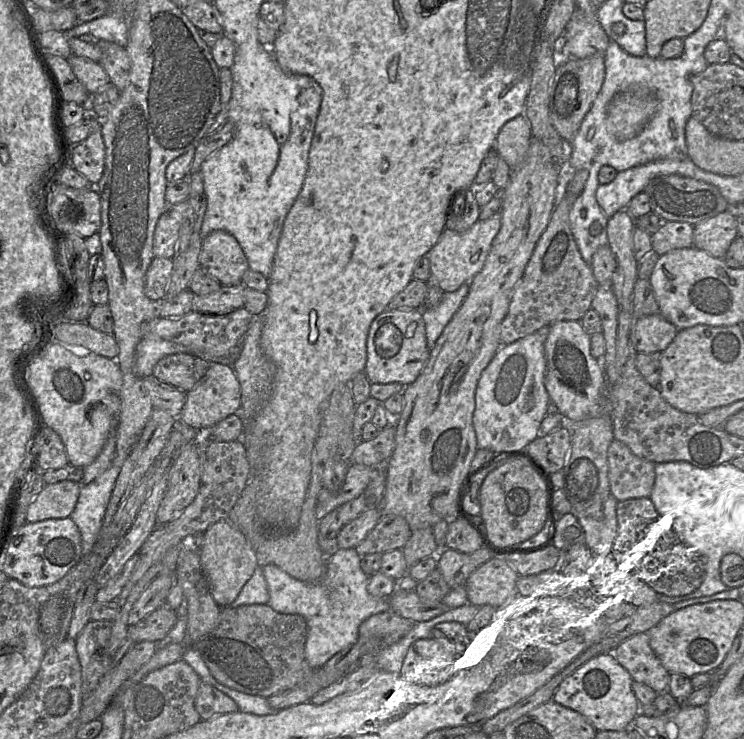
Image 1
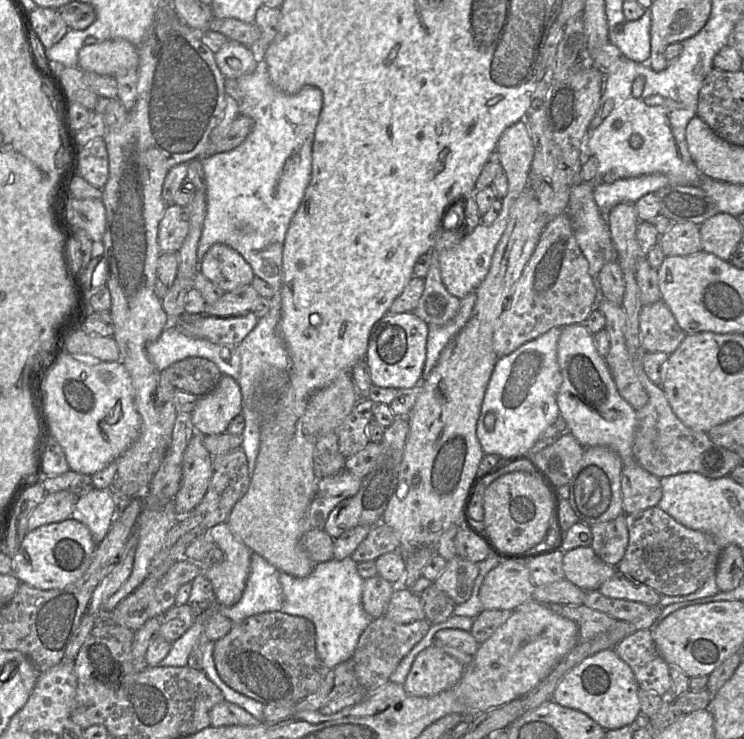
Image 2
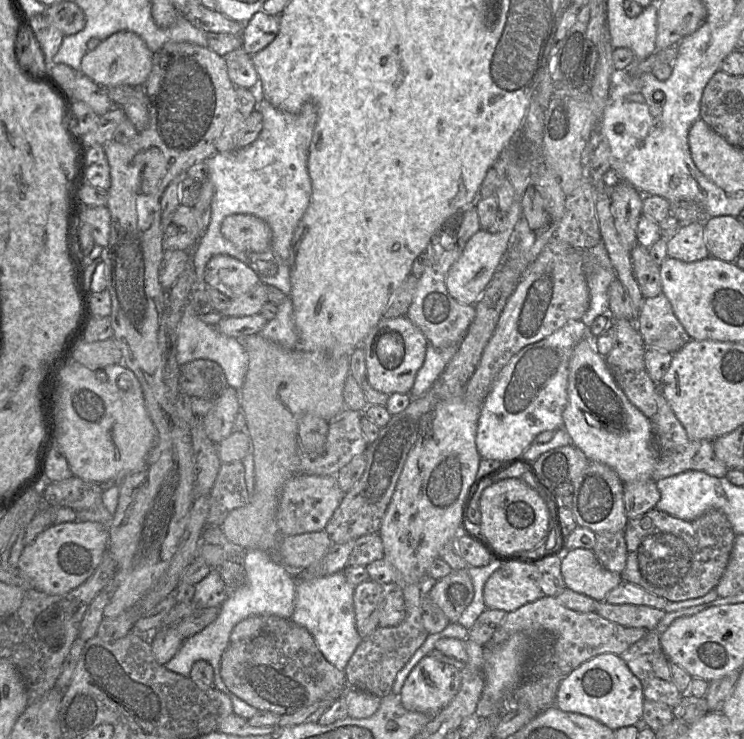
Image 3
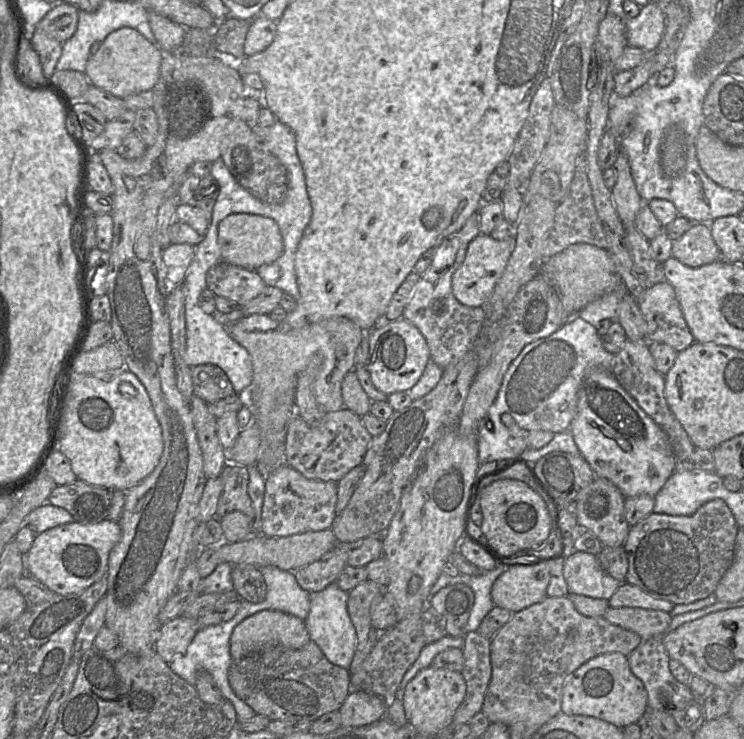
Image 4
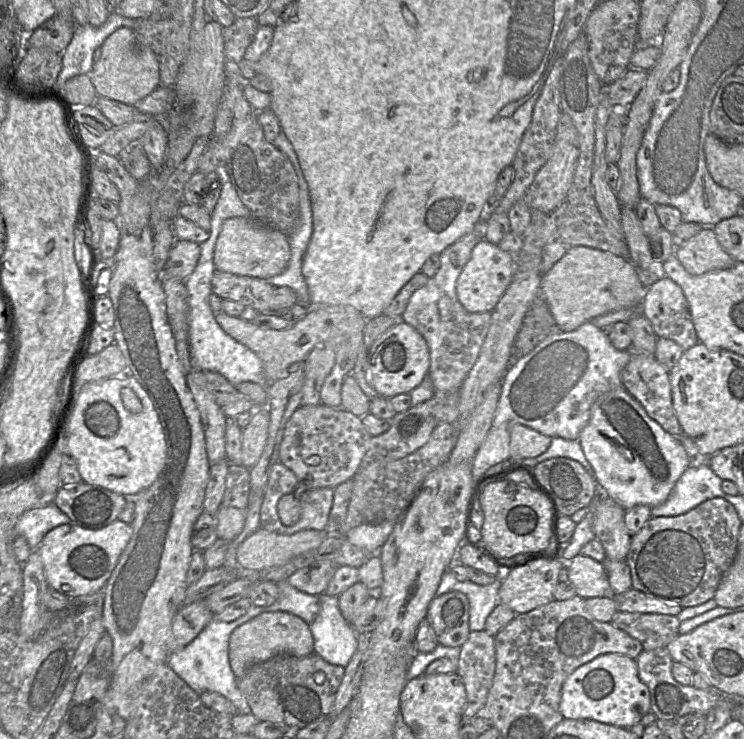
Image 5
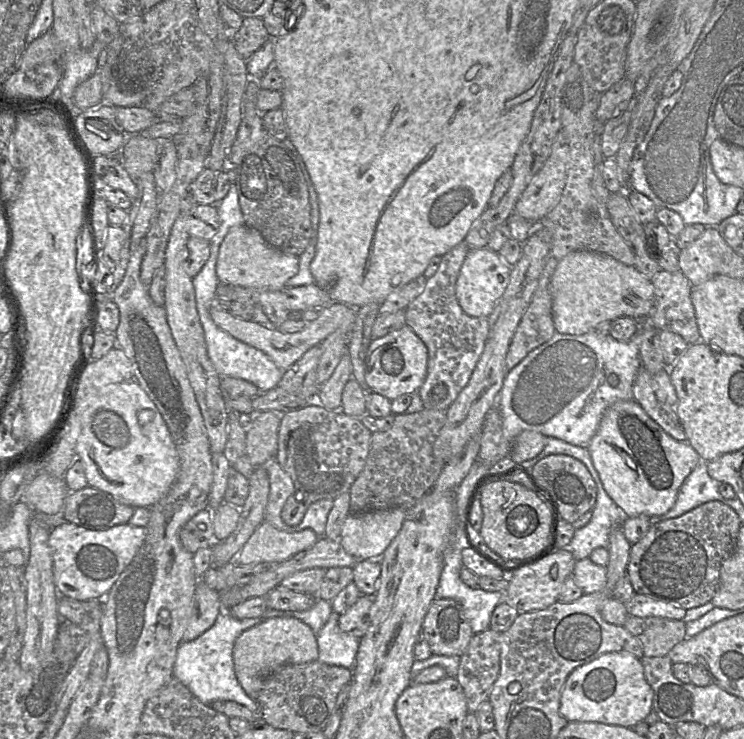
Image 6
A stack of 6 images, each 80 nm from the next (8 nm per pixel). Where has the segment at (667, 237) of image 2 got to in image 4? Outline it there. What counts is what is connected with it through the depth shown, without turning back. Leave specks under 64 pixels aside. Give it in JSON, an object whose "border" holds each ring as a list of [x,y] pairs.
{"border":[[[702,224],[693,225],[679,239],[672,242],[671,256],[691,268],[721,260],[709,226]]]}

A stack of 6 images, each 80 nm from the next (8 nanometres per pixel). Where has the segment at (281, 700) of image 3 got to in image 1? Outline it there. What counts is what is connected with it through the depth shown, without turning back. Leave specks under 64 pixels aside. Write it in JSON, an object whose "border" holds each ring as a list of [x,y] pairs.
{"border":[[[268,604],[221,607],[216,627],[194,644],[213,677],[221,684],[268,699],[294,688],[315,669],[306,658],[309,628],[305,618],[282,614]]]}

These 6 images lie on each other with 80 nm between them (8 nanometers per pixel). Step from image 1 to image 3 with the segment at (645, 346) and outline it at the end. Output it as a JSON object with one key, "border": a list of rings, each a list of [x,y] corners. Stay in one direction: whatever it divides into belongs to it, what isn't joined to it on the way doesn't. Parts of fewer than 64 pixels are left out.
{"border":[[[663,293],[643,300],[636,327],[647,348],[668,353],[675,353],[691,340]]]}

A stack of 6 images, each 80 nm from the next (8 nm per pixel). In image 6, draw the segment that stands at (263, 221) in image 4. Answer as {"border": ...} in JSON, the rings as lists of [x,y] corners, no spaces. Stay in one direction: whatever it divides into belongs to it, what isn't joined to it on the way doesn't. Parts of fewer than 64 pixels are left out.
{"border":[[[245,224],[232,227],[219,247],[218,258],[216,262],[216,275],[219,283],[233,284],[243,287],[256,289],[281,290],[286,282],[297,275],[299,271],[299,257],[285,253],[271,246],[261,235],[261,233]]]}

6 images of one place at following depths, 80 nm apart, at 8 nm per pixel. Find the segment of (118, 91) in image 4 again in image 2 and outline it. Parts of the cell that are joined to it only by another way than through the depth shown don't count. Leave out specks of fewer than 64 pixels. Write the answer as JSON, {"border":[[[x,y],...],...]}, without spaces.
{"border":[[[110,39],[84,45],[78,52],[78,67],[83,71],[115,77],[137,69],[137,46],[125,39]]]}

